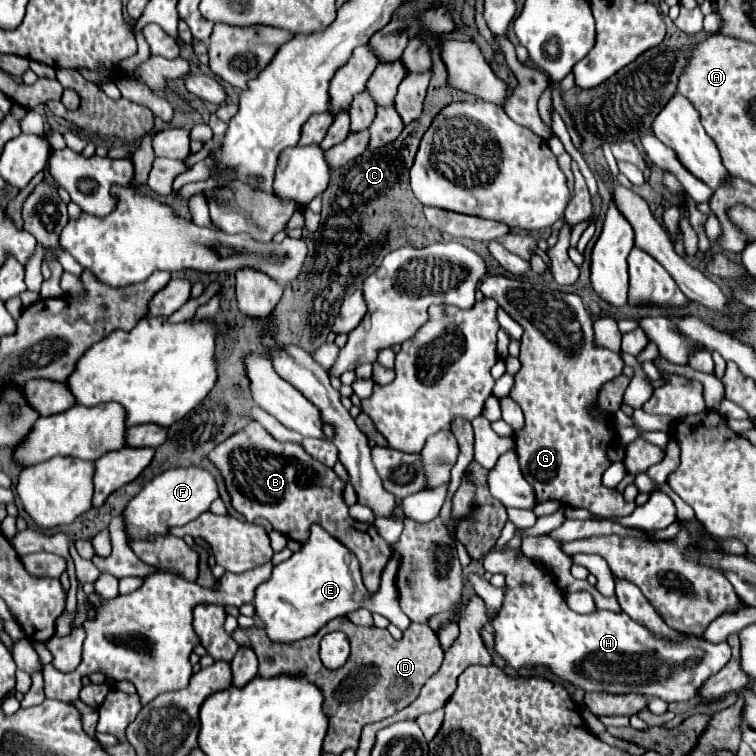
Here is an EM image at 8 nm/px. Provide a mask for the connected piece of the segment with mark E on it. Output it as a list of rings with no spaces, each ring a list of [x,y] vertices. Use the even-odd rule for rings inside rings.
[[[317,524],[311,526],[307,542],[303,542],[289,560],[275,566],[271,578],[257,588],[253,604],[257,610],[257,618],[265,624],[265,630],[269,632],[269,638],[273,638],[273,642],[295,642],[297,638],[315,634],[335,616],[347,616],[349,612],[355,612],[359,608],[379,612],[403,632],[411,624],[411,620],[399,608],[397,588],[387,584],[377,592],[369,592],[363,584],[357,556],[353,556],[347,546],[343,546],[337,538],[333,538],[325,528]]]

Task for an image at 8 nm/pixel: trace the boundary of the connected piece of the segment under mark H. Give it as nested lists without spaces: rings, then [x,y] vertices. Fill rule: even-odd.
[[[491,550],[485,558],[483,558],[483,566],[487,572],[491,574],[503,574],[505,576],[505,596],[503,596],[503,606],[497,612],[497,616],[493,618],[493,628],[495,628],[495,650],[497,654],[513,668],[513,670],[537,670],[537,668],[547,668],[551,674],[555,674],[557,678],[573,684],[575,688],[581,688],[585,692],[607,692],[607,694],[643,694],[643,696],[655,696],[661,698],[665,702],[685,702],[693,696],[697,696],[697,690],[701,686],[701,682],[705,682],[705,678],[709,678],[709,674],[717,674],[717,670],[721,670],[721,666],[725,666],[725,662],[729,662],[731,652],[727,650],[727,642],[707,642],[703,636],[685,636],[683,640],[675,640],[669,642],[665,638],[655,636],[651,630],[647,630],[647,626],[643,626],[641,622],[629,618],[625,612],[611,612],[611,610],[595,610],[591,614],[577,614],[573,612],[567,602],[565,602],[565,594],[563,590],[555,584],[555,580],[551,578],[549,570],[545,566],[535,564],[533,558],[527,558],[521,550]]]

